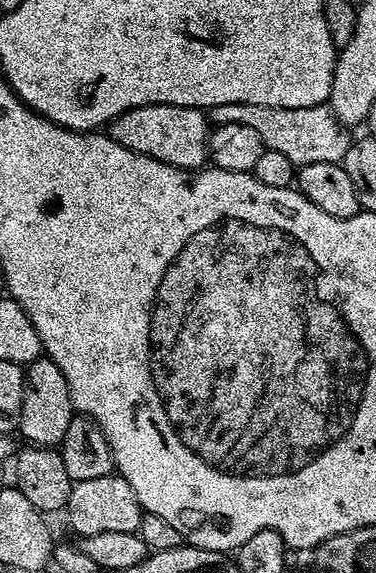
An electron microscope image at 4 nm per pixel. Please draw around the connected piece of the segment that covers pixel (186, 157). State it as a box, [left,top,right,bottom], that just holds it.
[108,104,211,170]

